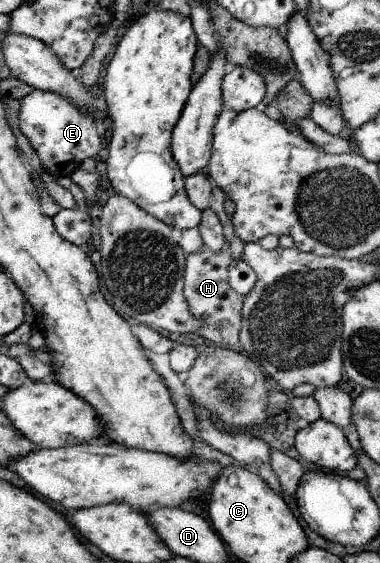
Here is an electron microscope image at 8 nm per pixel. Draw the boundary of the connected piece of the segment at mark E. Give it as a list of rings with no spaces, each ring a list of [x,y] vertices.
[[[34,89],[19,100],[19,127],[41,160],[43,171],[68,179],[86,158],[102,155],[102,134],[88,111],[83,111],[66,97]]]

